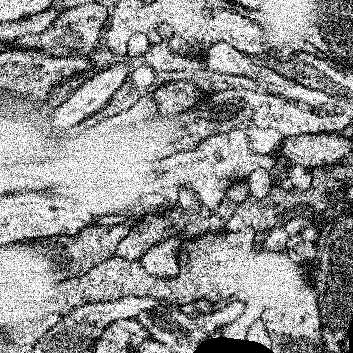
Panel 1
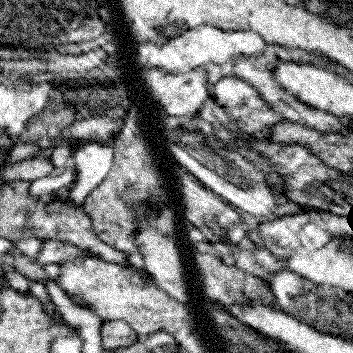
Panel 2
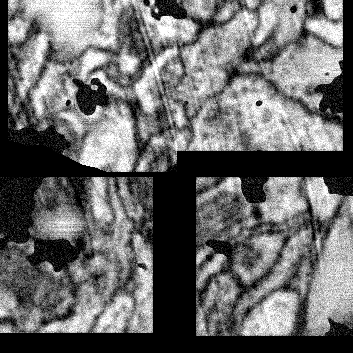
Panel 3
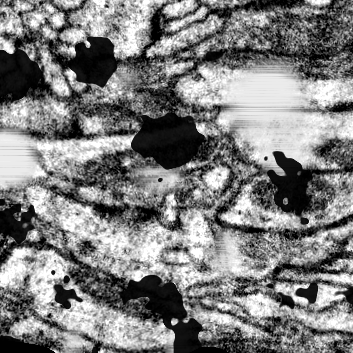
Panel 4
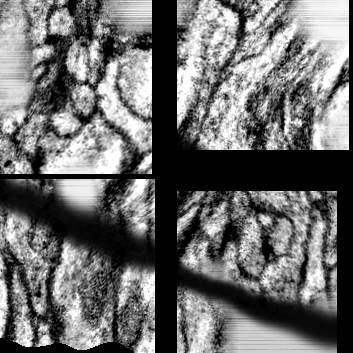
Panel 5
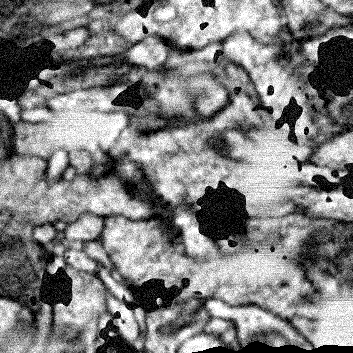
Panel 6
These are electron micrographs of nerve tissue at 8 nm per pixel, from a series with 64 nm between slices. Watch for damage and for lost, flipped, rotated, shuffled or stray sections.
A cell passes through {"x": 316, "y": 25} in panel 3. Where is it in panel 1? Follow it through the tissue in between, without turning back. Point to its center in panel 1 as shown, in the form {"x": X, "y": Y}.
{"x": 266, "y": 141}

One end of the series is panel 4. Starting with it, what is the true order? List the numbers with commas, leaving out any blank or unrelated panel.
4, 5, 1, 6, 2, 3

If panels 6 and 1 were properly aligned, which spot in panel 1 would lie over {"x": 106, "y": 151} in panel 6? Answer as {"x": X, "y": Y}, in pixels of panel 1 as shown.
{"x": 254, "y": 167}

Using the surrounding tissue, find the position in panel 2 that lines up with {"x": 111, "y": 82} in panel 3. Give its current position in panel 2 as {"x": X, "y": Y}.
{"x": 262, "y": 242}

